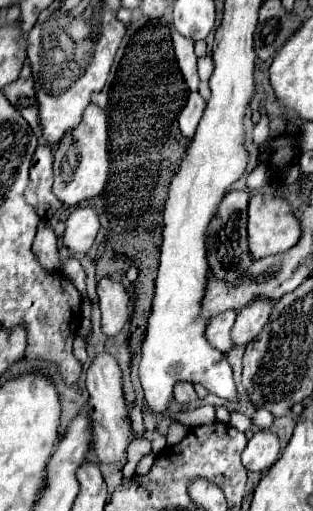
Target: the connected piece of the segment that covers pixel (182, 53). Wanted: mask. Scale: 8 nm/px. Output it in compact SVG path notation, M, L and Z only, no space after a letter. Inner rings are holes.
M179 33L171 35L173 41L173 49L175 49L175 57L179 63L179 69L187 81L188 89L191 92L197 91L199 87L199 75L197 75L197 57L195 57L194 43L189 43L185 37L181 37Z

